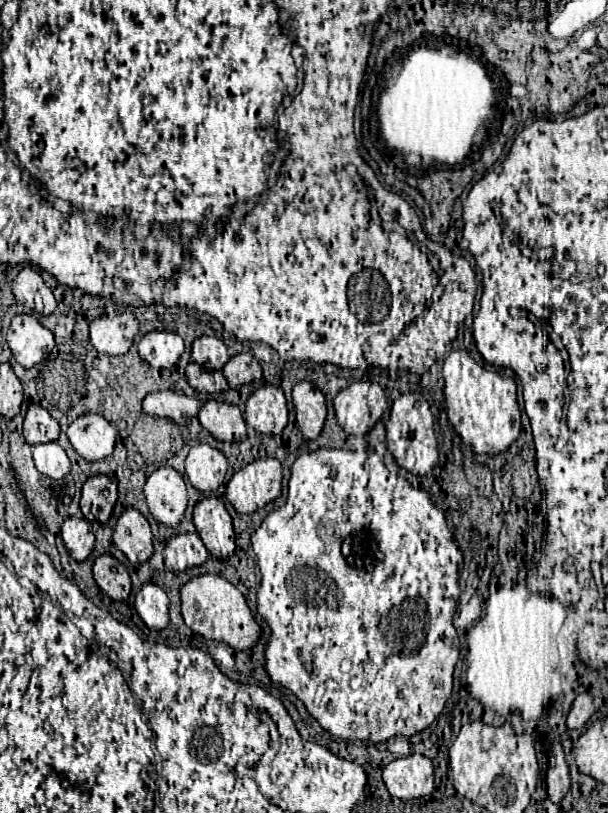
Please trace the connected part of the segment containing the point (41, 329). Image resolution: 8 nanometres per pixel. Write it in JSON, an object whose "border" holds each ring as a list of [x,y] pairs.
{"border":[[[19,314],[11,320],[7,344],[15,360],[25,368],[31,368],[47,358],[47,354],[55,348],[55,338],[53,332],[37,320],[37,316]]]}

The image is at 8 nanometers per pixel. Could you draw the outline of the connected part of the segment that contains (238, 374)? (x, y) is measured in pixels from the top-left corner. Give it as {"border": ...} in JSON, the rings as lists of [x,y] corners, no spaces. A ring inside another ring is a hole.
{"border":[[[245,352],[229,358],[229,362],[223,366],[221,372],[225,374],[231,388],[239,388],[247,382],[253,382],[253,380],[261,378],[259,362],[251,354],[245,354]]]}

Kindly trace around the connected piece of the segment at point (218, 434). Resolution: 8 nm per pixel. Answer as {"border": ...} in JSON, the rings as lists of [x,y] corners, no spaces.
{"border":[[[207,400],[199,410],[199,422],[217,440],[233,442],[245,438],[245,420],[235,404]]]}

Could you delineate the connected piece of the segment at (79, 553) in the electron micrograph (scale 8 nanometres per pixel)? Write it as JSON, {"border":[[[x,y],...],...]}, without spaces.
{"border":[[[67,518],[61,526],[61,538],[69,550],[69,554],[81,562],[85,560],[95,544],[95,534],[91,524],[85,518]]]}

